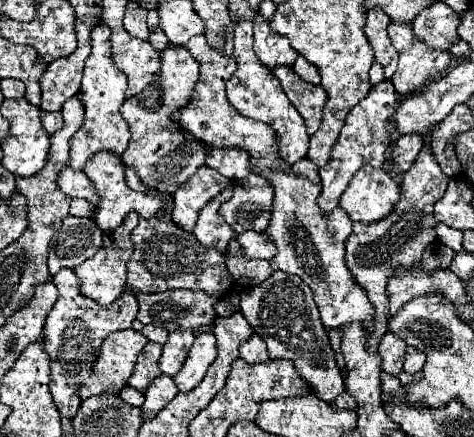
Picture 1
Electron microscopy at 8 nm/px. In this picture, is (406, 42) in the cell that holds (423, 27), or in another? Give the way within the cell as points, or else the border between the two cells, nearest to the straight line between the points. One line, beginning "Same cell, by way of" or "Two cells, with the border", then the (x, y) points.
Two cells, with the border (411, 23), (414, 35), (422, 43), (424, 43), (424, 45), (427, 48), (429, 48), (429, 50), (447, 51)

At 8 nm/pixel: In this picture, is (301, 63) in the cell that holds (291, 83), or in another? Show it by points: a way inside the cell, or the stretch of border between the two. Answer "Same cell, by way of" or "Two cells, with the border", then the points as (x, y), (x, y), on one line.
Two cells, with the border (292, 66), (292, 69), (294, 69), (294, 71), (302, 79), (304, 79), (304, 81), (309, 81), (314, 85), (320, 84)

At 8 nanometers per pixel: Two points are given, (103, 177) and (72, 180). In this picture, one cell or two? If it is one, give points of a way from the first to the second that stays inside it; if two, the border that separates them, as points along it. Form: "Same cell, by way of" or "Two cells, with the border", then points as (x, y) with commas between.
Two cells, with the border (83, 171), (87, 178), (94, 182), (97, 192), (101, 195), (102, 202), (98, 210), (96, 210)

